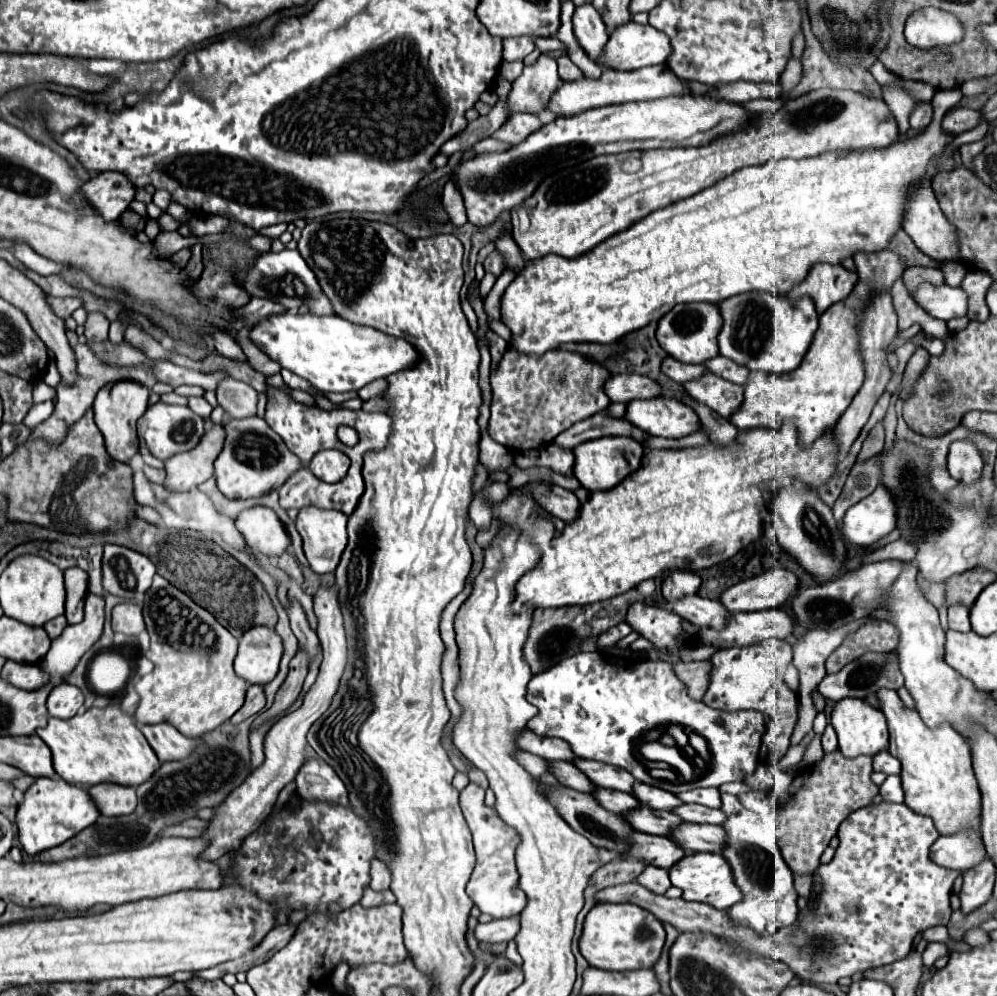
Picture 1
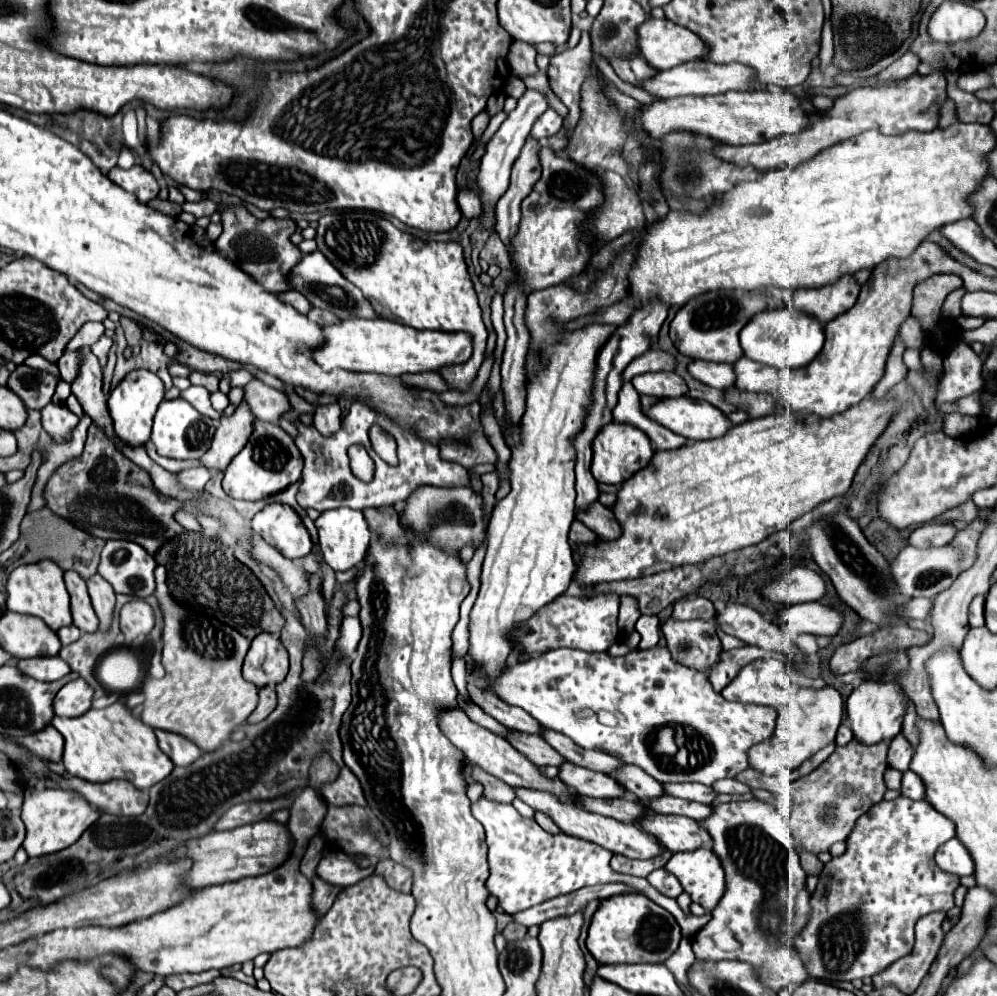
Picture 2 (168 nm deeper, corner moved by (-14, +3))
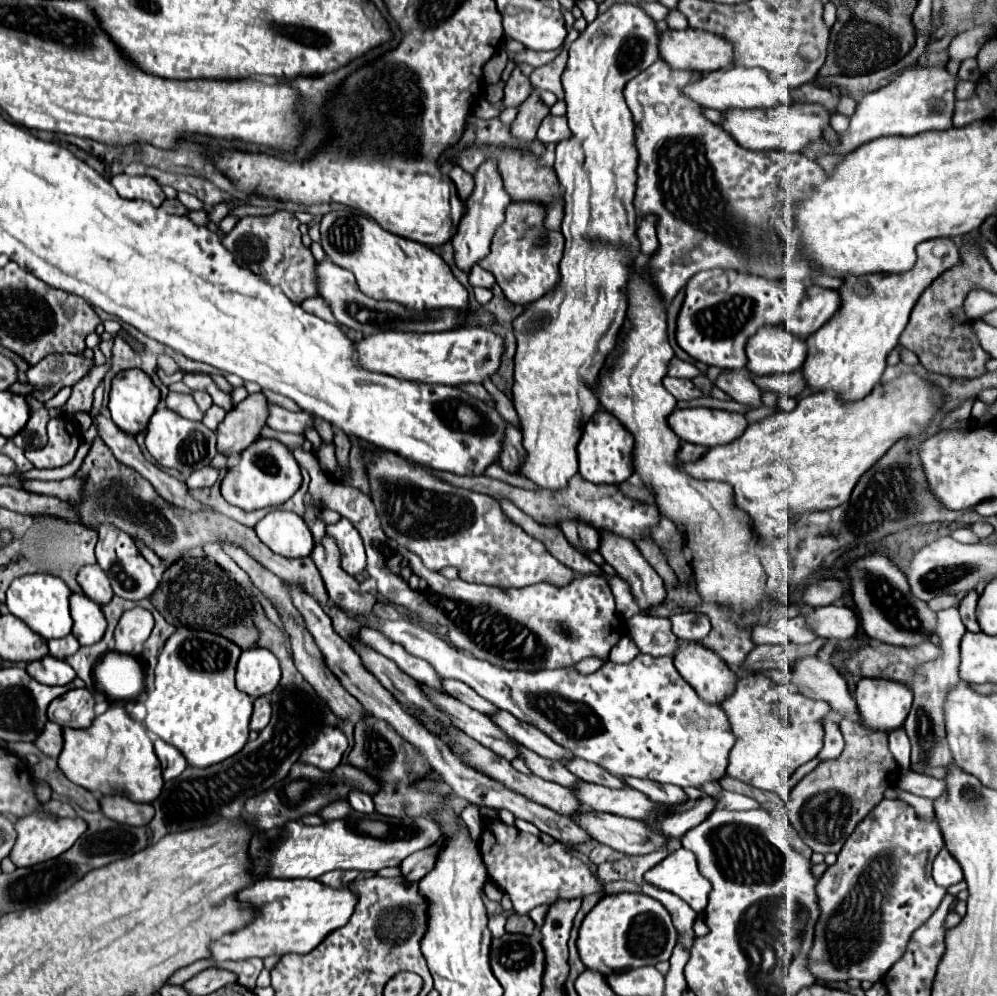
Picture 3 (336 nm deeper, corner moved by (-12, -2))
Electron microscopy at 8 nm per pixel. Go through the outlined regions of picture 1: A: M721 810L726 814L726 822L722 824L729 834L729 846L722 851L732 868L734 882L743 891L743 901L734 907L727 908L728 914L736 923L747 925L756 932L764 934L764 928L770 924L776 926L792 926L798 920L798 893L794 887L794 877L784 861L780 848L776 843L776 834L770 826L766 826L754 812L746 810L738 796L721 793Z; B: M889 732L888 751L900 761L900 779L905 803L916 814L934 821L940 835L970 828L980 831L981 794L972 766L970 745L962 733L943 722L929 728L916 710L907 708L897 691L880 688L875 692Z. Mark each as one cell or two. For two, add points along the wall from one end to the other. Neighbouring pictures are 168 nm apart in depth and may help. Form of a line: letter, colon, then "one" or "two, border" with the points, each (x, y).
A: one
B: one

